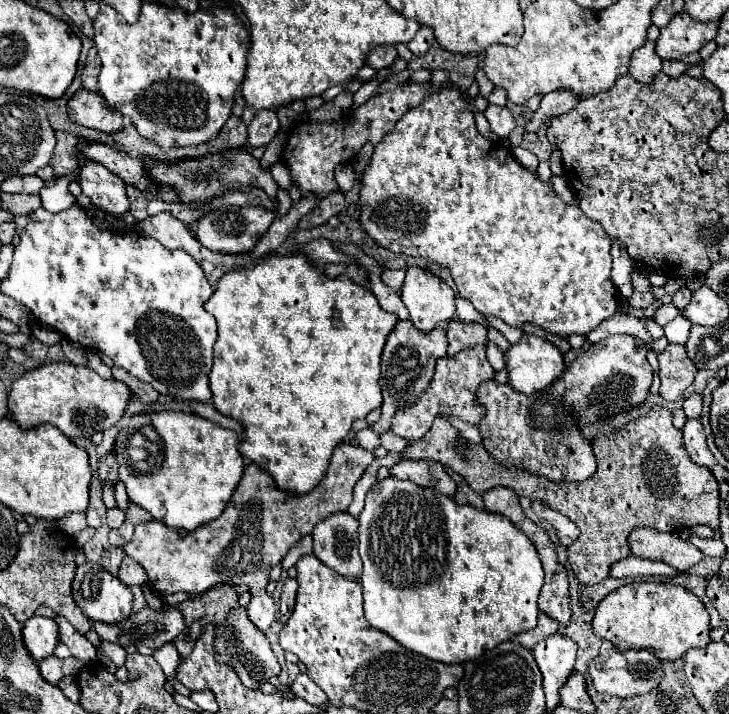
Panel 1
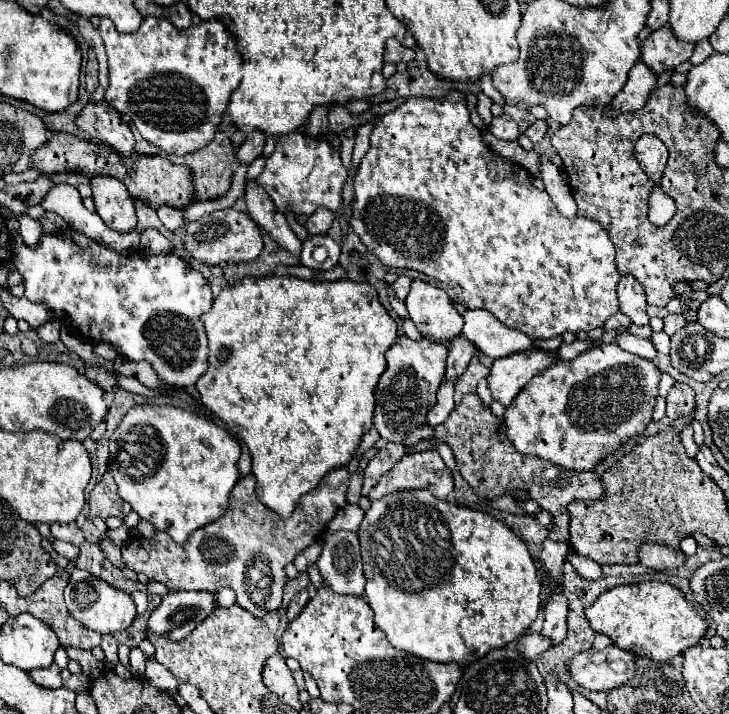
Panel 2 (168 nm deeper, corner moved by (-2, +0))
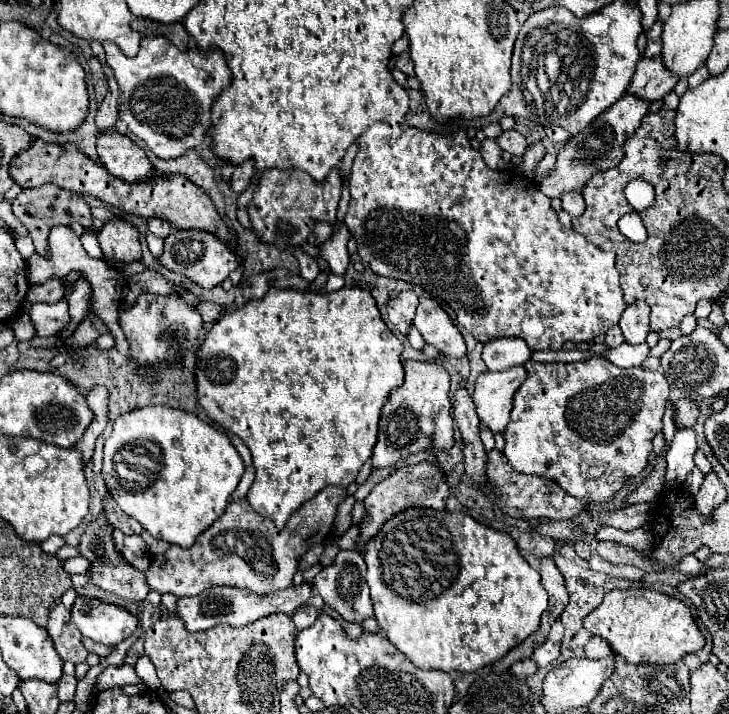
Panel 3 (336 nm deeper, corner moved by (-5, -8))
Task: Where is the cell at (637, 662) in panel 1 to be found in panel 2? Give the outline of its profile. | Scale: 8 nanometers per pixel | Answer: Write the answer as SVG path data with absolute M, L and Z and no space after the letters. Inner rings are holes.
M614 644L606 646L604 650L586 650L574 654L566 670L570 678L586 688L596 692L608 692L618 684L624 684L630 676L634 676L634 654L626 652Z

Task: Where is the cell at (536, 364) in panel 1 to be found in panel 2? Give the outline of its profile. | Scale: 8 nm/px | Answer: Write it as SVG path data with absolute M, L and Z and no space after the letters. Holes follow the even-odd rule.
M522 352L522 356L508 356L506 360L494 360L490 374L488 374L488 388L492 400L502 402L508 406L514 400L514 394L528 384L528 380L546 370L558 356L554 352Z

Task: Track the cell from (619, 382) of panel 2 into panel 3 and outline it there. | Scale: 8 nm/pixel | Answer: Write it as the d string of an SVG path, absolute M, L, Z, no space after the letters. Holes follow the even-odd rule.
M589 358L589 360L583 360L583 362L553 362L553 364L537 364L537 362L529 360L525 364L525 368L527 368L529 376L527 376L527 380L523 382L523 386L517 390L517 394L513 398L511 422L505 428L505 450L503 452L505 452L507 460L509 460L509 464L517 472L539 474L539 476L543 476L547 480L557 482L567 494L571 494L575 498L583 498L589 504L611 500L611 496L623 486L625 478L639 474L647 466L647 460L649 460L649 454L651 454L651 440L663 428L661 418L663 418L663 412L665 412L665 402L669 398L669 384L667 384L665 376L661 372L647 370L643 366L625 370L625 368L619 368L619 366L615 366L613 362L609 362L605 358Z

